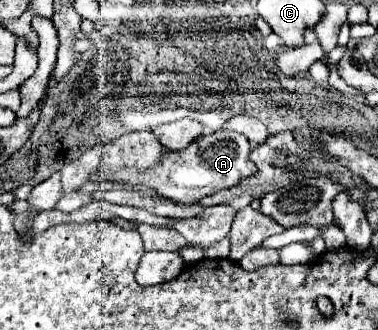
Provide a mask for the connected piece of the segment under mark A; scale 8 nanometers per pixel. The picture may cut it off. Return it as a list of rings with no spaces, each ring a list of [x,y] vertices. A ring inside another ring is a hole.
[[[216,131],[212,135],[198,137],[182,153],[168,153],[160,165],[156,165],[154,169],[148,169],[146,173],[132,171],[132,183],[144,183],[176,205],[190,205],[190,201],[196,203],[204,195],[230,189],[238,185],[242,179],[256,173],[258,173],[258,167],[250,159],[246,137],[238,133],[230,133],[230,131]]]

